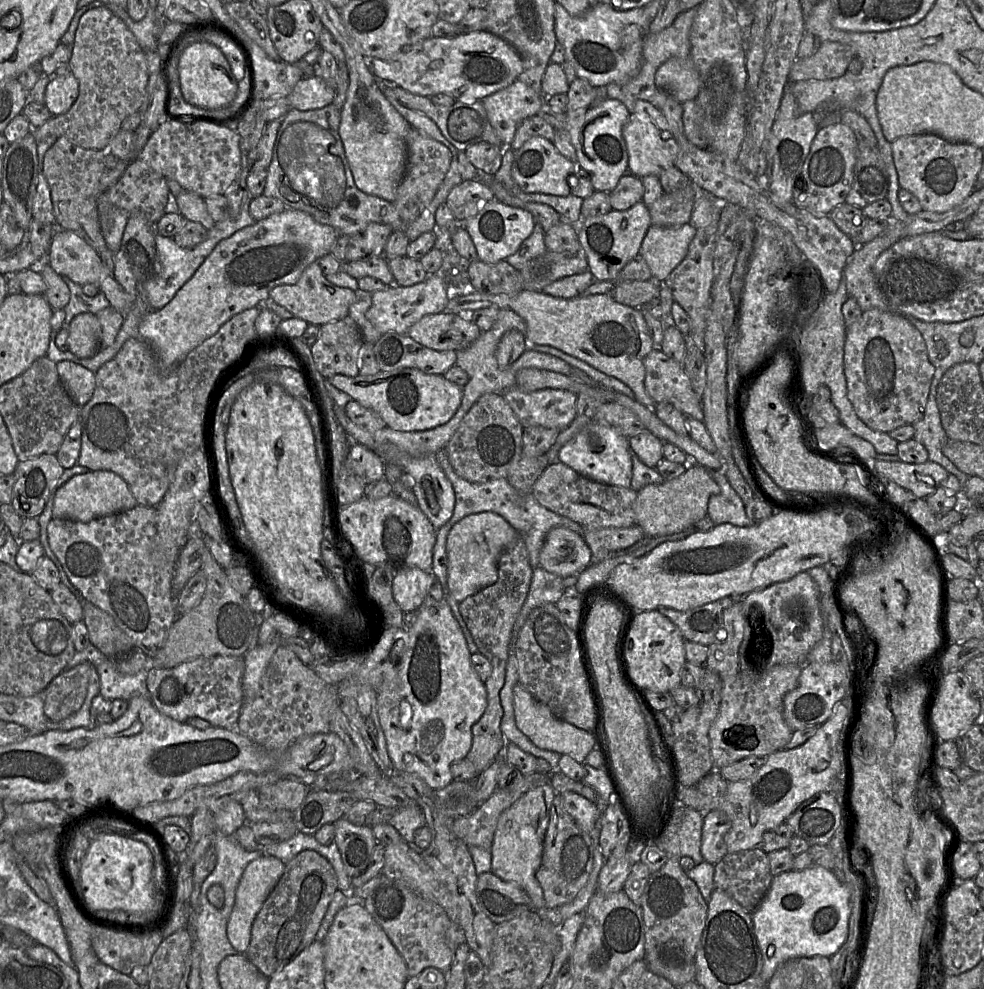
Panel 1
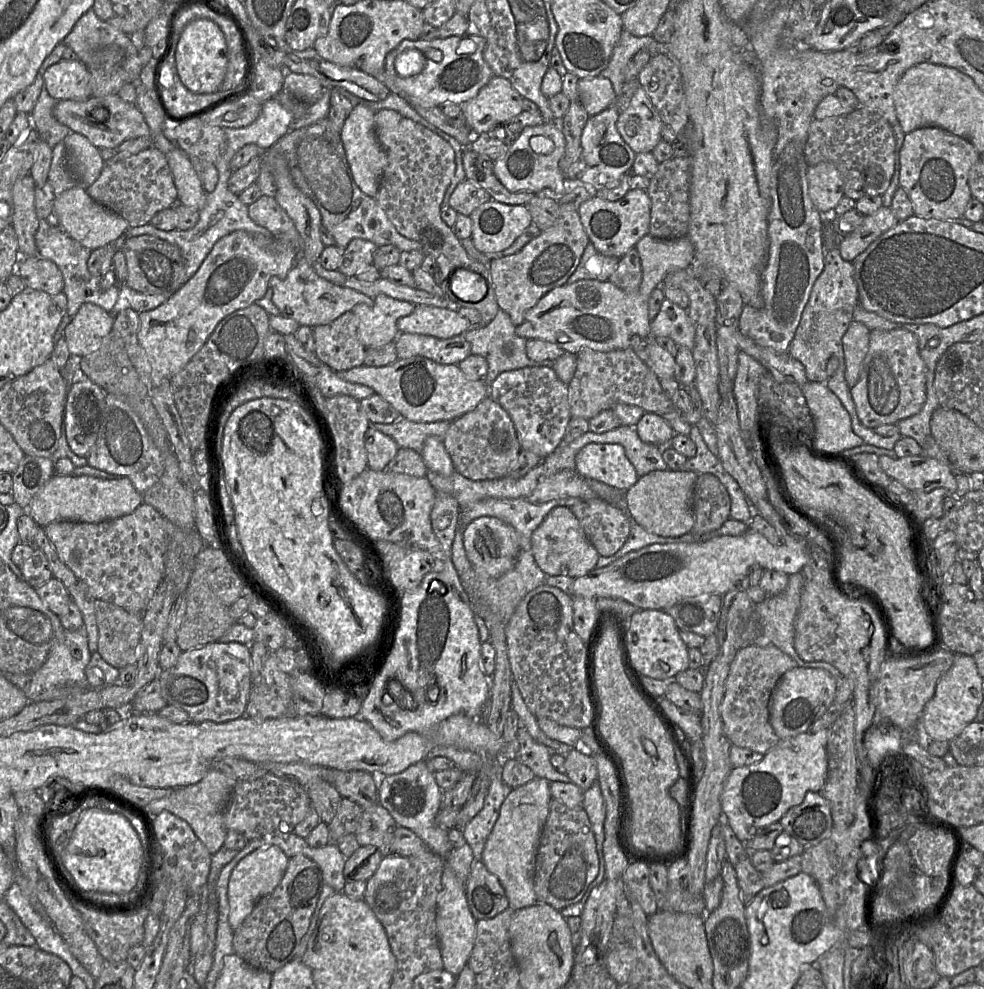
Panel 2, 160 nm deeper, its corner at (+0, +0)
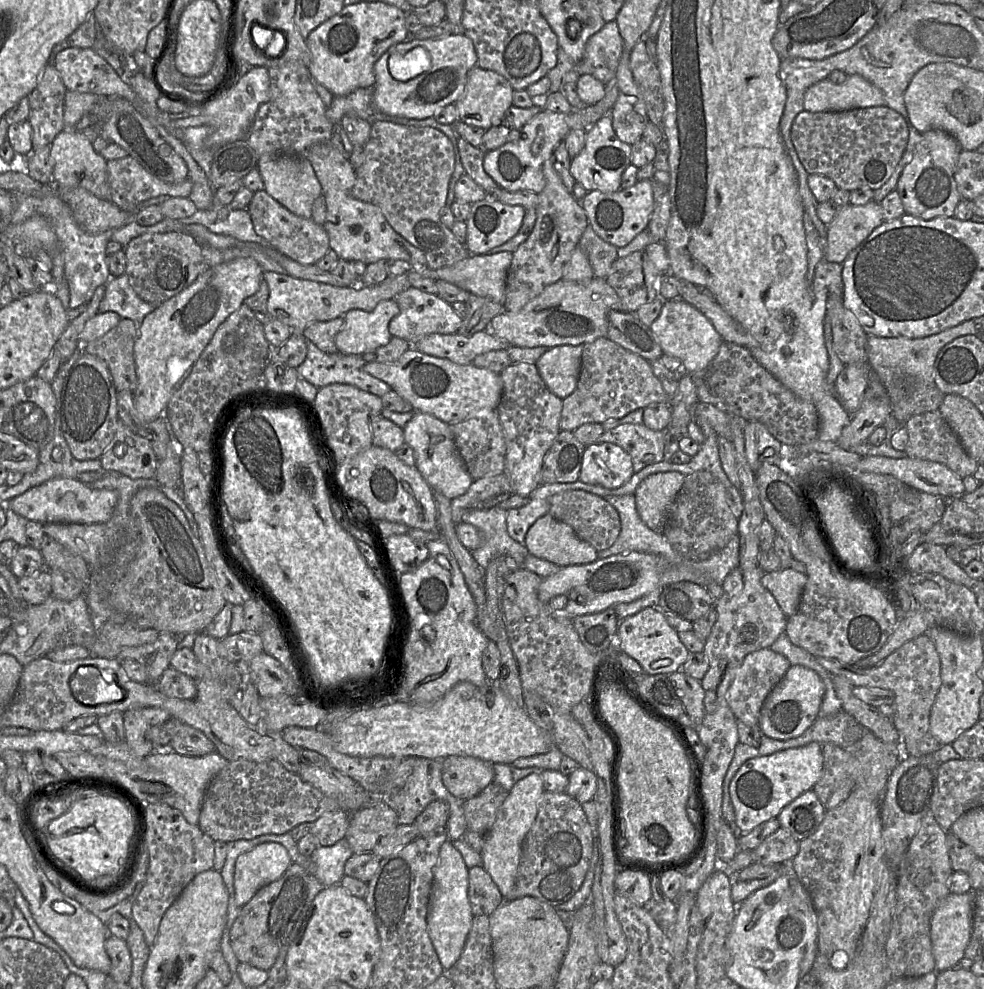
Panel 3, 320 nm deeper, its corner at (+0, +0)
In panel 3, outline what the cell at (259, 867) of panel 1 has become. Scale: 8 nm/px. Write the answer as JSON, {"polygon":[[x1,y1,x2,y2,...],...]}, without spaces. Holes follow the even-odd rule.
{"polygon":[[277,842,260,844,240,855,234,873,236,905,245,906,261,888,279,880,292,863,288,850]]}

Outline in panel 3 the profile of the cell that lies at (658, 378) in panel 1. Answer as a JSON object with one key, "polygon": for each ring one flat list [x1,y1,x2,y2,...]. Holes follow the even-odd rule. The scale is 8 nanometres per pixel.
{"polygon":[[611,310,608,313,606,338,649,362,657,360,663,355,650,327,639,320,636,312]]}

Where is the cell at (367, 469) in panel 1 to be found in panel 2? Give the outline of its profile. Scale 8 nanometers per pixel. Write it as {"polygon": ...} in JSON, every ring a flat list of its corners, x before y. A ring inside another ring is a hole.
{"polygon":[[369,427,366,431,364,444,367,452,367,466,373,471,383,471,399,449,390,436,373,427]]}

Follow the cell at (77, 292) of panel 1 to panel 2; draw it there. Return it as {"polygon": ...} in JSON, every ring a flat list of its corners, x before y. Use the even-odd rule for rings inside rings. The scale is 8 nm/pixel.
{"polygon":[[52,218,40,221,39,228,35,234,35,242,39,256,53,262,62,273,64,281,63,292,67,297,66,313,68,316,74,317,84,303,92,303,109,313,112,312,118,299,119,285,114,284,106,290,101,289,100,279,102,277,92,276,87,268,87,262,92,250,71,238]]}

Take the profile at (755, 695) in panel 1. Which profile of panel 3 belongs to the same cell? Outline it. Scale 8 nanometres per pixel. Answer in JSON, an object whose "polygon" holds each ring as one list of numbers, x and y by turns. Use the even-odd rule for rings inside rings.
{"polygon":[[770,648,757,650,744,658,727,692,728,705,737,721,759,726,760,712,767,696,790,667,791,664,785,656]]}

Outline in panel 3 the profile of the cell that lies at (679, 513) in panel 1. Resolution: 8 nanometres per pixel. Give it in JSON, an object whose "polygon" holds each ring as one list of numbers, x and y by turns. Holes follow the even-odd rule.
{"polygon":[[677,471,656,473,637,487,634,498,641,520,653,531,663,533,669,509,679,493,685,475]]}

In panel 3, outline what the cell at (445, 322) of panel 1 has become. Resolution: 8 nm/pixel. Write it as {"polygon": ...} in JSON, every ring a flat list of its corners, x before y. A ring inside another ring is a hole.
{"polygon":[[409,286,393,298,400,309,398,315,389,322,389,332,392,336,405,339,410,346,420,341,428,334,454,334,461,326,462,318,451,304,441,299,437,294,423,292]]}

